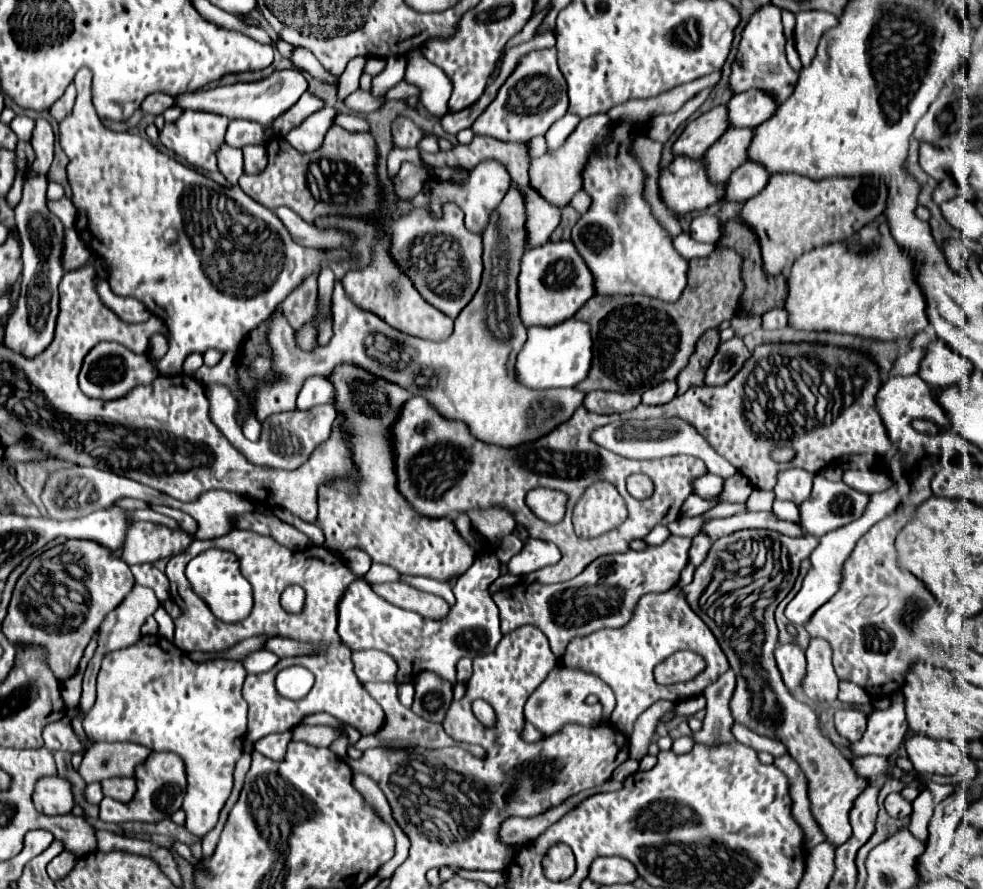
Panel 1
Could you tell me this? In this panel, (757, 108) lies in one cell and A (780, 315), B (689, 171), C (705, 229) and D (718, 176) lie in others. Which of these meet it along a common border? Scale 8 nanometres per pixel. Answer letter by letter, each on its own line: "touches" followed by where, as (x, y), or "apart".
A: apart
B: apart
C: apart
D: touches (742, 126)

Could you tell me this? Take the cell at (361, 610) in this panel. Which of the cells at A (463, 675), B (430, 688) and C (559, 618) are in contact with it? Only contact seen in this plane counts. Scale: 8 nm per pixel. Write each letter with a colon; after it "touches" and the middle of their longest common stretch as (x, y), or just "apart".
A: touches (457, 663)
B: touches (438, 675)
C: touches (499, 614)

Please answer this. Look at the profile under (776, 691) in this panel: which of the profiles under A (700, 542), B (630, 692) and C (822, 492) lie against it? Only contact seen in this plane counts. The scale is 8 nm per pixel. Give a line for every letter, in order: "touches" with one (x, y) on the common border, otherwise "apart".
A: touches (706, 555)
B: touches (707, 626)
C: touches (812, 535)

